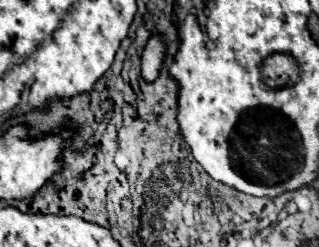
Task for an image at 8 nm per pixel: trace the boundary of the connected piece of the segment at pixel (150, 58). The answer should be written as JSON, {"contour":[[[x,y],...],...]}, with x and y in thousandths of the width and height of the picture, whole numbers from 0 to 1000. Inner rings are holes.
{"contour":[[[473,146],[455,211],[448,211],[448,316],[461,332],[486,324],[486,308],[498,300],[498,275],[505,275],[505,251],[511,251],[511,227],[517,227],[517,186],[505,178],[505,162],[492,146]]]}

